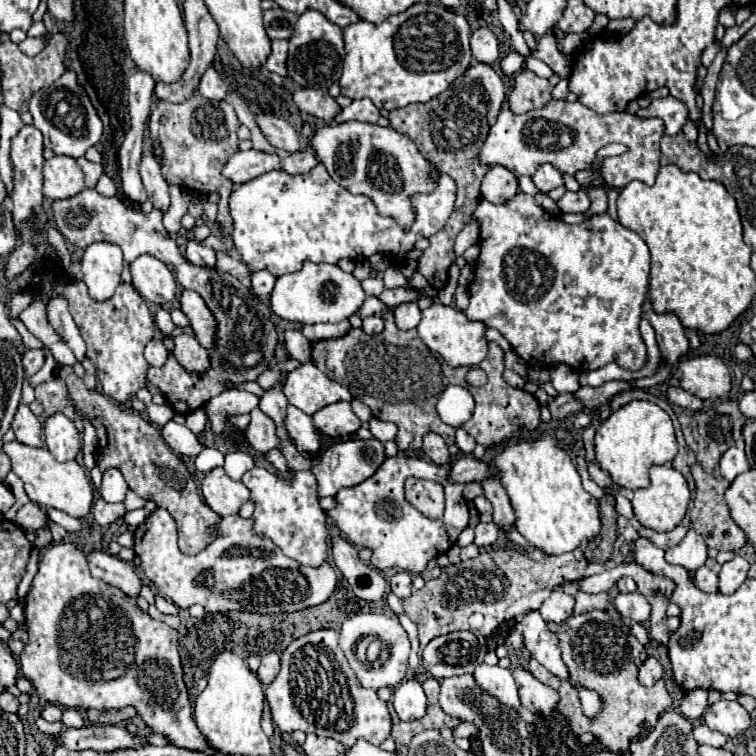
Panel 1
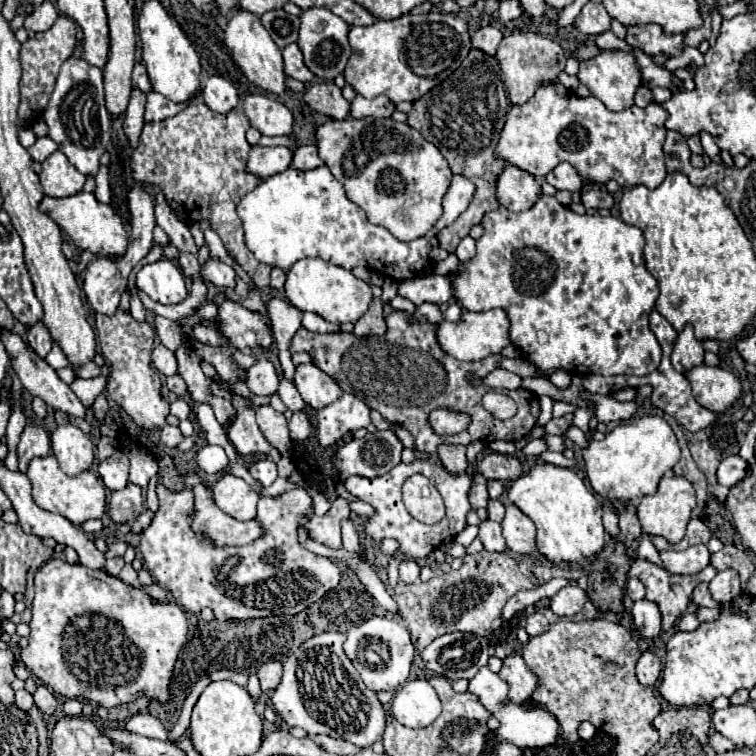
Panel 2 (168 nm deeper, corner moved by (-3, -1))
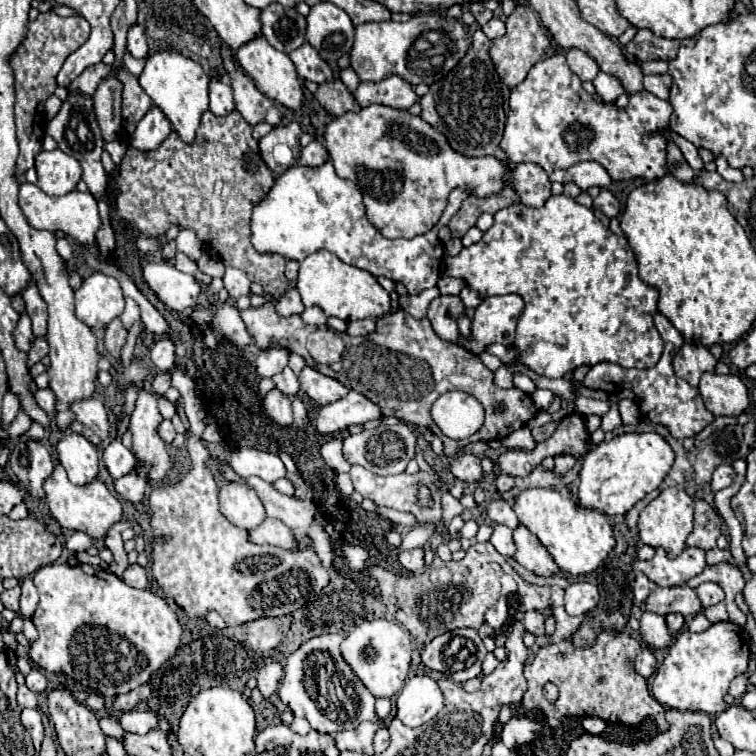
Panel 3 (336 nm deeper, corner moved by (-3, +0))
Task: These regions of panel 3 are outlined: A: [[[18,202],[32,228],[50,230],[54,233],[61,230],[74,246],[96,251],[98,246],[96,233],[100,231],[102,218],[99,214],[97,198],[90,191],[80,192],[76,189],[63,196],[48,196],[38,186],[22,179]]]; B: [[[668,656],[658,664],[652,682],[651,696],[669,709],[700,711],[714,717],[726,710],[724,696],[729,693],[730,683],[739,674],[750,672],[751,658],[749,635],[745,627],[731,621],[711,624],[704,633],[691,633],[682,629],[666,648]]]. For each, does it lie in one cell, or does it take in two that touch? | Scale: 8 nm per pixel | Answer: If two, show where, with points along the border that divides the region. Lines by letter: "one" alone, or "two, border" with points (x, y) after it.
A: one
B: one

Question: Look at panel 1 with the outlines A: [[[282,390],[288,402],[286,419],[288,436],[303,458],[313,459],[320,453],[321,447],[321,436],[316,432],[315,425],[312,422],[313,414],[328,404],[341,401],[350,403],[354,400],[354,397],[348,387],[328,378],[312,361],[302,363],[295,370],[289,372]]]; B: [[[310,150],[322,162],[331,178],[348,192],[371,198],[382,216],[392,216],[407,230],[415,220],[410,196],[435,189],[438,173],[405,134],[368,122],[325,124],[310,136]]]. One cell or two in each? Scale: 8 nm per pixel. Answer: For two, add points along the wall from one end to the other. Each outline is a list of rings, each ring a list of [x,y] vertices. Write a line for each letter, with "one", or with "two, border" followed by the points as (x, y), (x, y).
A: two, border (288, 405), (294, 405), (311, 417)
B: one

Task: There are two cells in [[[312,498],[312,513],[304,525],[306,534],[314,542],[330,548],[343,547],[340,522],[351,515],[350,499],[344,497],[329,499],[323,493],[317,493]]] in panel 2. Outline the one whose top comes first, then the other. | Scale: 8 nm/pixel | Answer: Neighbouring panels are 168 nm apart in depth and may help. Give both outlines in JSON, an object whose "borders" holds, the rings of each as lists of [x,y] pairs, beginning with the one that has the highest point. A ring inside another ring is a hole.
{"borders":[[[[317,493],[313,498],[312,514],[317,517],[324,516],[332,507],[332,499],[329,499],[323,493]]],[[[336,497],[331,504],[330,510],[322,517],[309,514],[304,530],[314,542],[336,549],[343,547],[340,522],[351,515],[350,499]]]]}

